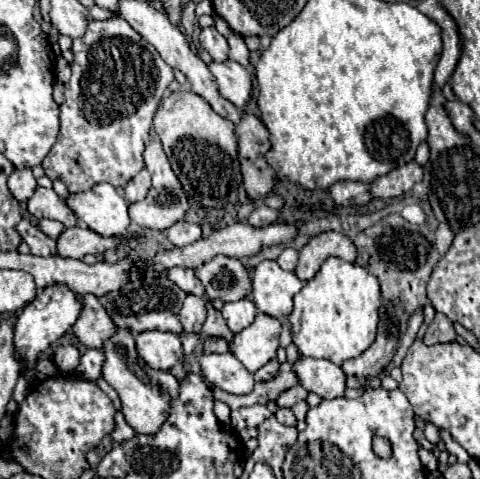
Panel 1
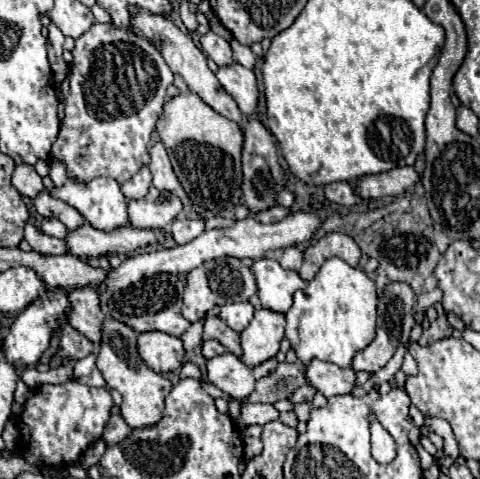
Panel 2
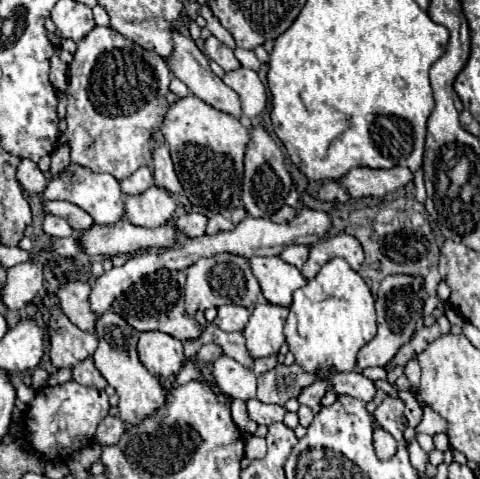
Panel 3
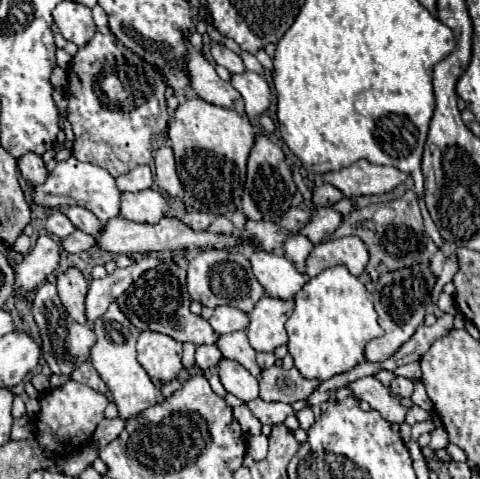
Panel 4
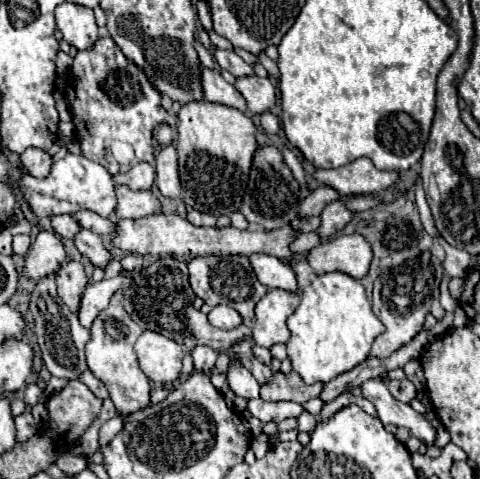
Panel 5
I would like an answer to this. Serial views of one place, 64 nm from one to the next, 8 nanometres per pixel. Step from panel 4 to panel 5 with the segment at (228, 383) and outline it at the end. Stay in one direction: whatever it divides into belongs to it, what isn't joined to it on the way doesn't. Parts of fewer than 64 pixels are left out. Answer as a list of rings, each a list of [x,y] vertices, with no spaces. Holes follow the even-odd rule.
[[[234,364],[228,372],[228,384],[230,388],[238,394],[238,396],[244,396],[244,398],[258,398],[258,392],[260,392],[260,384],[256,382],[256,378],[250,374],[250,370],[246,370],[244,366],[238,366]]]

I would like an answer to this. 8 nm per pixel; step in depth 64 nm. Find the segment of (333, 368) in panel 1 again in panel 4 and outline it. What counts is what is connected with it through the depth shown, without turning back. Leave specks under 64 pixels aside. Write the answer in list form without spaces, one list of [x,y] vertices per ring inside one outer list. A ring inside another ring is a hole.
[[[374,376],[360,378],[360,380],[352,382],[350,388],[354,390],[356,398],[366,400],[372,406],[372,410],[378,410],[386,422],[390,422],[390,424],[402,424],[406,420],[408,408],[398,398],[394,398],[390,394],[390,388],[384,386]]]

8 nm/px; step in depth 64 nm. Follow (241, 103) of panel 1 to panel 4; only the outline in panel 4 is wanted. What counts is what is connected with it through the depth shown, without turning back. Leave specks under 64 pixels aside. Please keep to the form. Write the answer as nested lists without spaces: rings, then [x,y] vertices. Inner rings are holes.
[[[256,72],[234,74],[232,86],[242,94],[248,116],[260,116],[262,112],[268,110],[272,102],[272,92],[270,92],[268,82],[262,76],[258,76]]]

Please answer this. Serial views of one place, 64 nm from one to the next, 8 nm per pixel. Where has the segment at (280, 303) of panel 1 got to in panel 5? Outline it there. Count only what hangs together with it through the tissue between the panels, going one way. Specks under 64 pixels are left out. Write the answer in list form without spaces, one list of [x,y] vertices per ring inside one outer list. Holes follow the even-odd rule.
[[[252,254],[250,264],[252,264],[258,280],[266,288],[270,288],[270,290],[272,288],[284,288],[290,292],[294,292],[298,288],[294,270],[288,264],[284,264],[280,258],[268,256],[268,254]]]

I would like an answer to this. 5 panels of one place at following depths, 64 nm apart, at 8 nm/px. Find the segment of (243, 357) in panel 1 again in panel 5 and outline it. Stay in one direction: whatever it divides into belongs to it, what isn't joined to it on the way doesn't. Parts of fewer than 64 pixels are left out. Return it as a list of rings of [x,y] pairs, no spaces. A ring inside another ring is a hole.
[[[280,288],[266,292],[266,296],[256,306],[256,320],[252,324],[252,338],[258,346],[270,348],[290,338],[286,318],[298,308],[300,294],[300,288],[296,292],[286,292]]]

